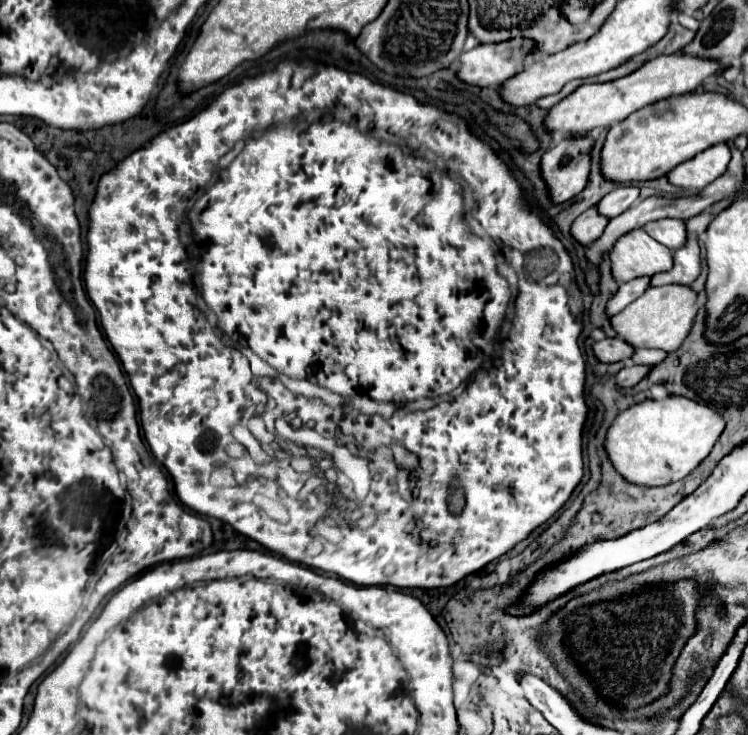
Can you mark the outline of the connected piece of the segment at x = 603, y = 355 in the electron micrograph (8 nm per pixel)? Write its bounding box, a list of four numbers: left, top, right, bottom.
[593,338,635,362]

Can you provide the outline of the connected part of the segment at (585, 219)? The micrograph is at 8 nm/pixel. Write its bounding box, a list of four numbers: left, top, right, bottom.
[571,206,609,244]

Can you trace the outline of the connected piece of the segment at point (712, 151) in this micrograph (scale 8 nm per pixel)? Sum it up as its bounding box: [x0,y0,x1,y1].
[667,144,731,190]

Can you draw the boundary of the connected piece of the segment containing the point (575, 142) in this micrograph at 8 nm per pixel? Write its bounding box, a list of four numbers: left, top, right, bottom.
[541,136,591,202]

